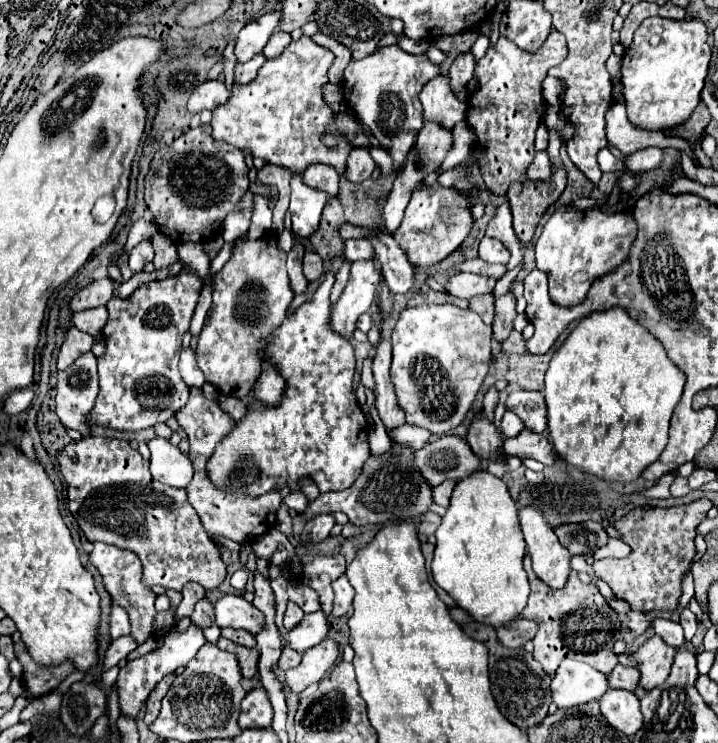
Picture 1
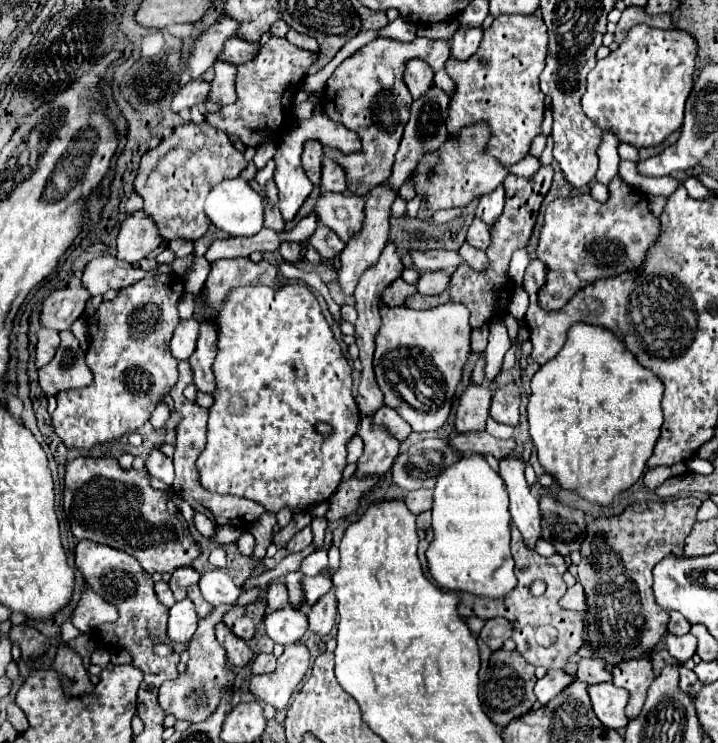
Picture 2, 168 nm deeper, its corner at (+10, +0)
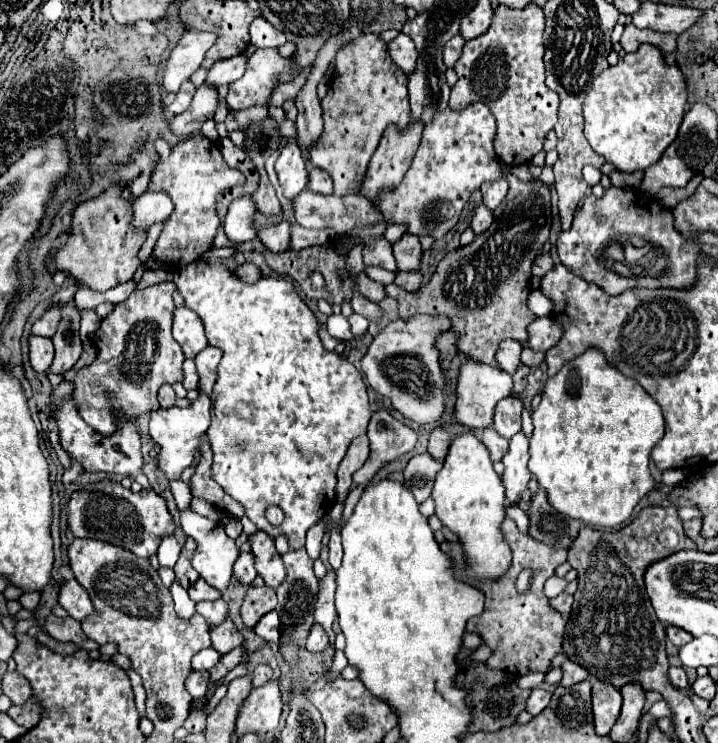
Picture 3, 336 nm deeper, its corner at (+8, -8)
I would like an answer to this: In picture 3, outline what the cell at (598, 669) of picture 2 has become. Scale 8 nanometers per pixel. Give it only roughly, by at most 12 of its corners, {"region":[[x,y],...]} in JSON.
{"region":[[570,660],[562,664],[562,686],[590,678],[586,668]]}

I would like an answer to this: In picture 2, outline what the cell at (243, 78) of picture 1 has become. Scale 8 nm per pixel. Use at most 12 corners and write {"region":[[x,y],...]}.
{"region":[[214,64],[208,100],[220,106],[236,100],[236,66]]}

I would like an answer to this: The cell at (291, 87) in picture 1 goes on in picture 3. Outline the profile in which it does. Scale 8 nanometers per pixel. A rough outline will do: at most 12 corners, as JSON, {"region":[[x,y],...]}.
{"region":[[276,48],[256,50],[230,84],[228,108],[268,106],[296,64]]}

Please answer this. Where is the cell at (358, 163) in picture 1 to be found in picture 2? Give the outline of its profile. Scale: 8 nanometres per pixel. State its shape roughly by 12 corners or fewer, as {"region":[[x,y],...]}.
{"region":[[322,160],[320,184],[328,192],[346,190],[344,170]]}

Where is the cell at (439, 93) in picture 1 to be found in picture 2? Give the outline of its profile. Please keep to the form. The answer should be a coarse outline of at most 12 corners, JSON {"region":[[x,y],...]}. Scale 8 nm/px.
{"region":[[408,60],[404,82],[420,98],[434,80],[424,60]]}

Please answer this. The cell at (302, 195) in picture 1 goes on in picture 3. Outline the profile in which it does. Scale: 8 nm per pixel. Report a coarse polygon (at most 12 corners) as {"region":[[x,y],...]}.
{"region":[[296,140],[276,160],[284,198],[296,198],[306,188],[308,170]]}

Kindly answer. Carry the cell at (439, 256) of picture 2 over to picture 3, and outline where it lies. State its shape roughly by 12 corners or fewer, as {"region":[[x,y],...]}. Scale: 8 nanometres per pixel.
{"region":[[404,234],[394,242],[402,272],[420,270],[418,236]]}

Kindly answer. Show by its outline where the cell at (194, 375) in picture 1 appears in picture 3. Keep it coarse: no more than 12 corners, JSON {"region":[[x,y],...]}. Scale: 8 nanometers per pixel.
{"region":[[176,308],[174,340],[186,358],[208,346],[196,312]]}

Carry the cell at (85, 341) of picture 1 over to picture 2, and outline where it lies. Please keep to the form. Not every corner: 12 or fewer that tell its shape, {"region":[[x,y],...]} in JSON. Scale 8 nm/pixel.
{"region":[[54,330],[36,332],[36,366],[44,366],[56,354],[60,336]]}

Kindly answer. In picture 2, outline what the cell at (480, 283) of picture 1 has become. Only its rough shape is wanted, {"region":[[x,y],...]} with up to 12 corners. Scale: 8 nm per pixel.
{"region":[[424,272],[416,282],[420,294],[438,294],[448,286],[446,272]]}

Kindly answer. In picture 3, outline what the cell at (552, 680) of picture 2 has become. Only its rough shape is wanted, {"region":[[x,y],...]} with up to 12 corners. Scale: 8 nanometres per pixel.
{"region":[[534,688],[526,710],[536,716],[552,698],[550,692]]}

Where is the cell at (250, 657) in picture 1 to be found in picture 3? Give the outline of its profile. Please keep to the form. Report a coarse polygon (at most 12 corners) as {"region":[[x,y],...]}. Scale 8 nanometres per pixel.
{"region":[[230,618],[212,628],[212,648],[222,656],[244,644]]}

